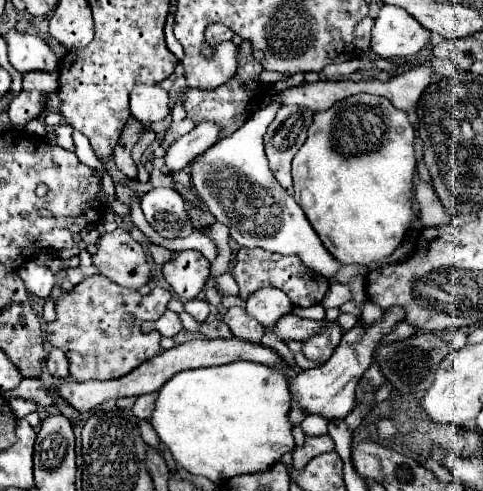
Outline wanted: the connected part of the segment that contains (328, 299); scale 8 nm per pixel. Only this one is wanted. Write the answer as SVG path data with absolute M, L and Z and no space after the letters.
M331 284L331 288L329 288L329 292L327 292L327 296L323 298L323 306L325 308L337 308L337 306L341 306L341 304L345 304L345 302L349 302L353 298L353 294L351 294L351 288L347 286L347 284Z

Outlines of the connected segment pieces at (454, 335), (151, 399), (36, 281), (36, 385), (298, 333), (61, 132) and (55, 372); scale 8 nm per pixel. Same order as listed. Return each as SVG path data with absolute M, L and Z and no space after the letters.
M461 330L445 332L445 334L443 334L443 340L447 340L447 344L449 344L451 348L461 348L461 346L467 344L467 342L465 342L465 334L463 334Z
M157 392L152 394L141 395L137 398L132 410L140 419L148 421L157 398Z
M25 262L19 268L19 276L29 294L37 298L47 298L53 290L53 272L47 266L39 266L35 262Z
M29 378L29 380L23 380L15 390L11 392L5 392L3 394L5 398L11 398L11 396L19 396L19 398L27 398L27 400L35 400L39 406L53 406L53 396L51 392L37 380L37 378Z
M287 314L277 322L273 334L277 334L281 340L303 342L303 338L311 338L311 334L319 334L325 322L327 320L309 320L309 318L299 318L295 314Z
M55 126L53 130L55 130L55 134L57 134L57 144L59 144L61 148L65 148L65 150L75 152L75 144L73 144L73 138L71 138L73 126Z
M51 348L49 358L47 358L47 370L49 370L51 376L57 376L57 378L67 378L69 376L67 358L65 358L65 354L61 350Z

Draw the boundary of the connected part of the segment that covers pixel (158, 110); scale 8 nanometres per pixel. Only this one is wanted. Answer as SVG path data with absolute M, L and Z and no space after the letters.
M135 86L131 92L131 114L147 122L159 122L169 116L169 92L161 86Z

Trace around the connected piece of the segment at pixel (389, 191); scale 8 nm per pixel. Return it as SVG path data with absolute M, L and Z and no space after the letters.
M355 94L339 100L331 110L323 110L313 116L307 140L293 158L295 200L303 208L327 252L341 264L381 262L403 242L413 214L411 192L417 164L413 144L415 132L407 114L381 96Z

